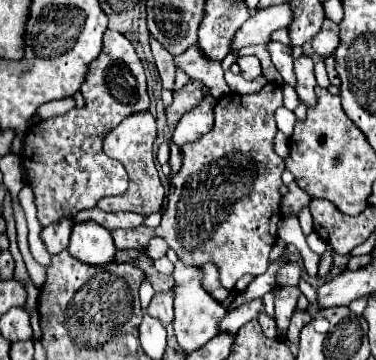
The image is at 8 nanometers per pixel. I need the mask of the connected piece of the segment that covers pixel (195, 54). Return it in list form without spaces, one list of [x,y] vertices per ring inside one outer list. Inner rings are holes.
[[[197,45],[189,47],[185,53],[177,55],[175,59],[175,67],[185,71],[189,77],[197,77],[199,81],[205,81],[205,85],[211,89],[211,95],[213,97],[225,97],[229,95],[231,91],[227,89],[225,85],[225,79],[223,79],[223,69],[221,69],[221,63],[217,61],[209,61],[199,49]]]

